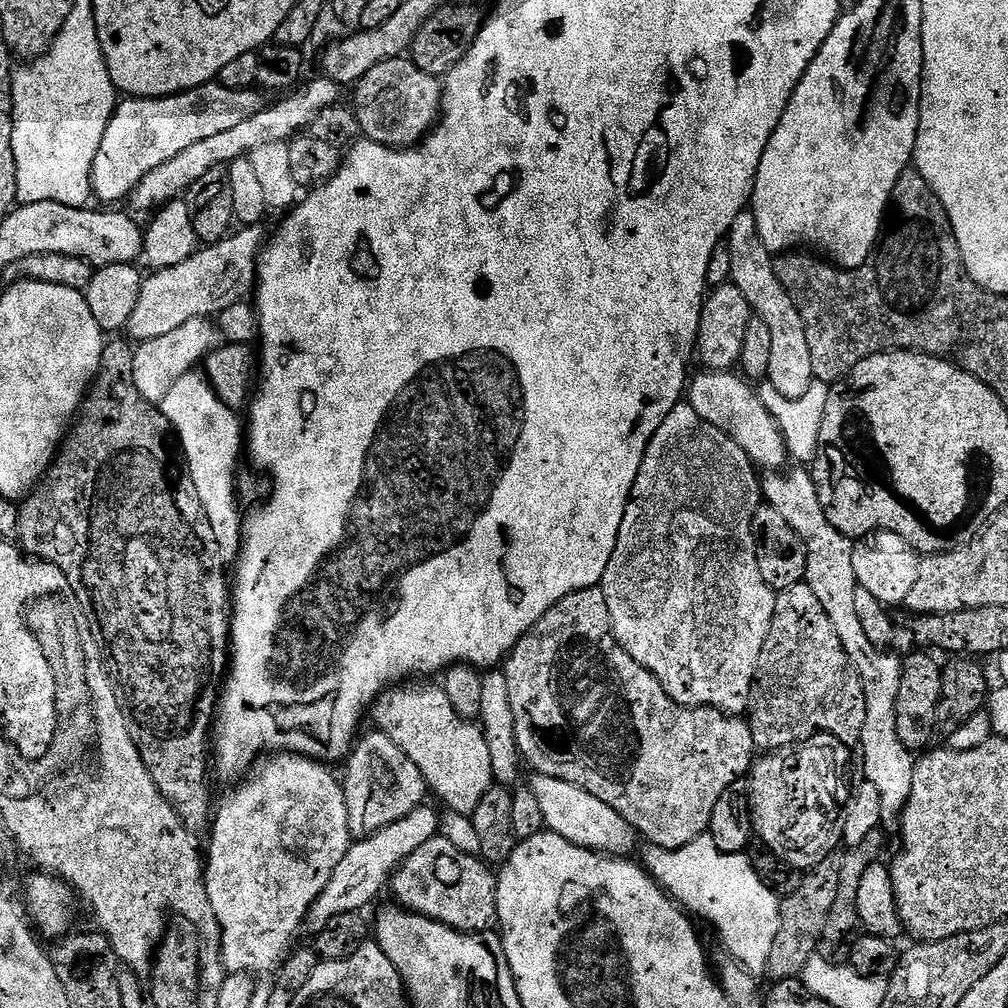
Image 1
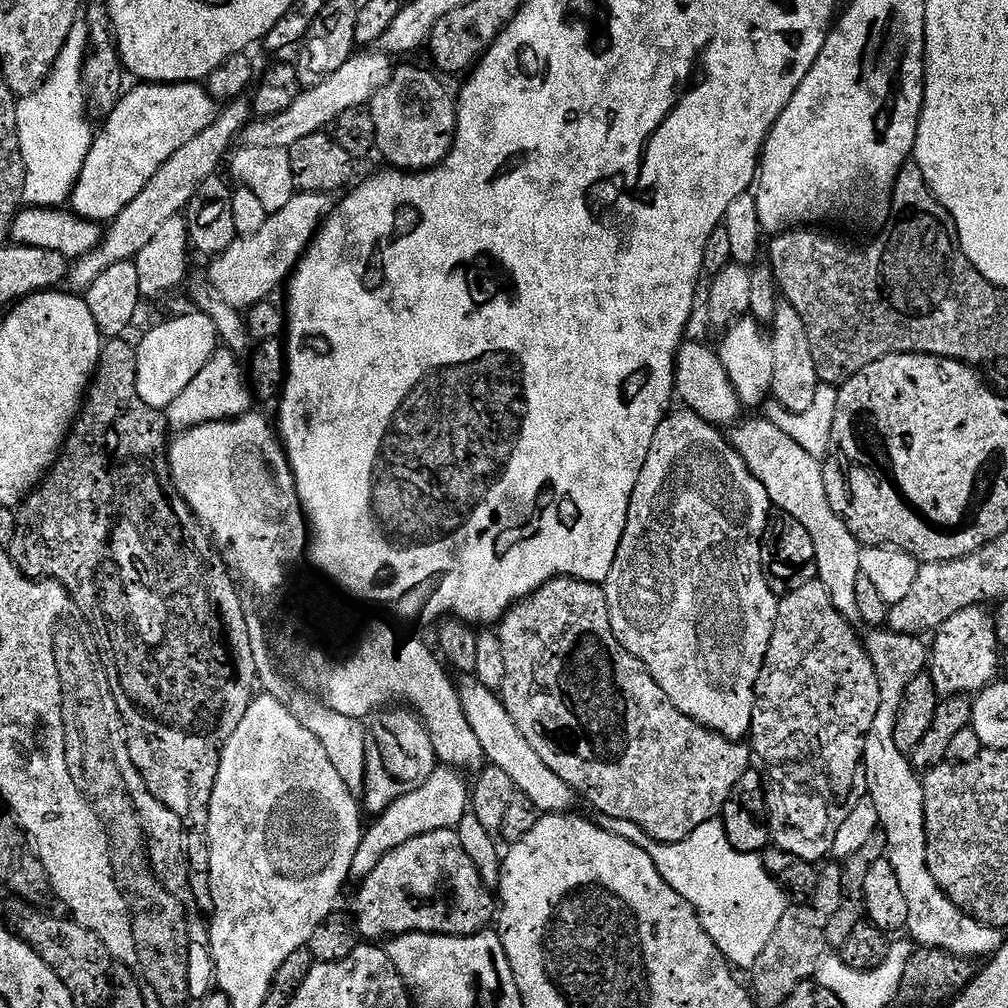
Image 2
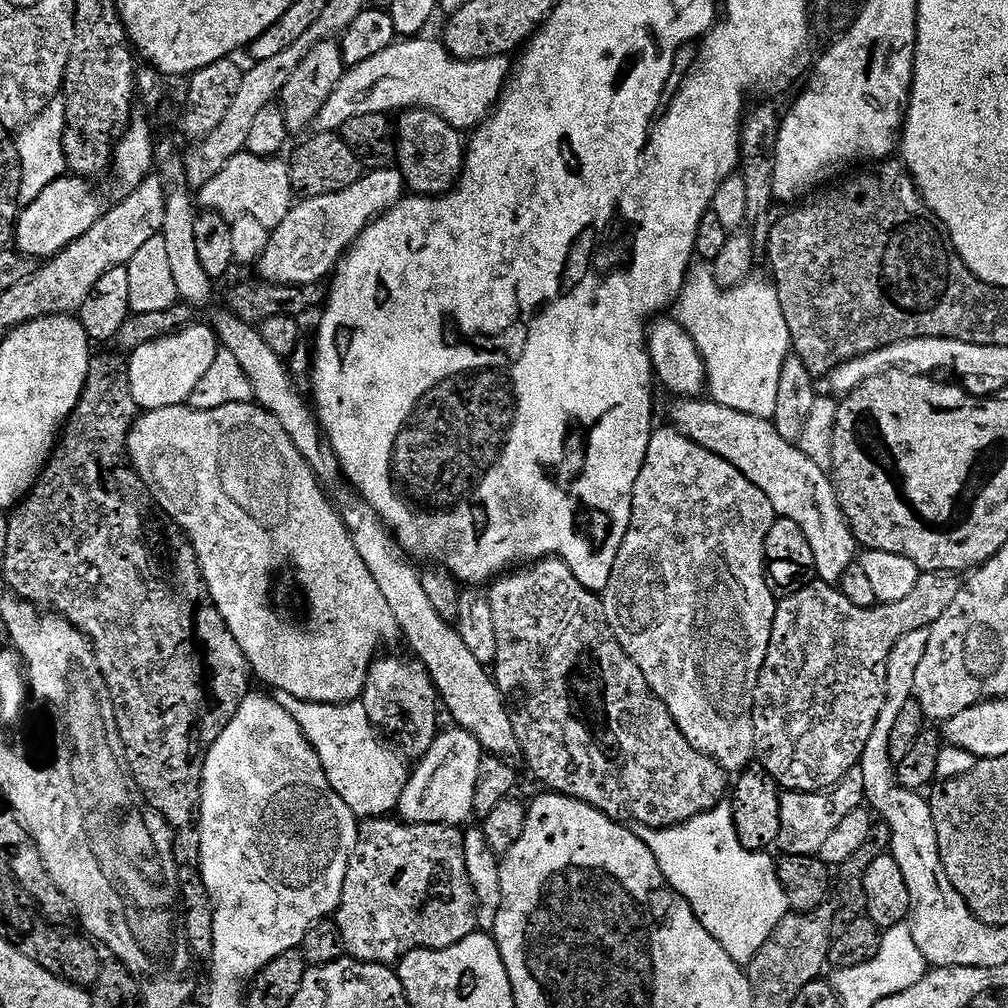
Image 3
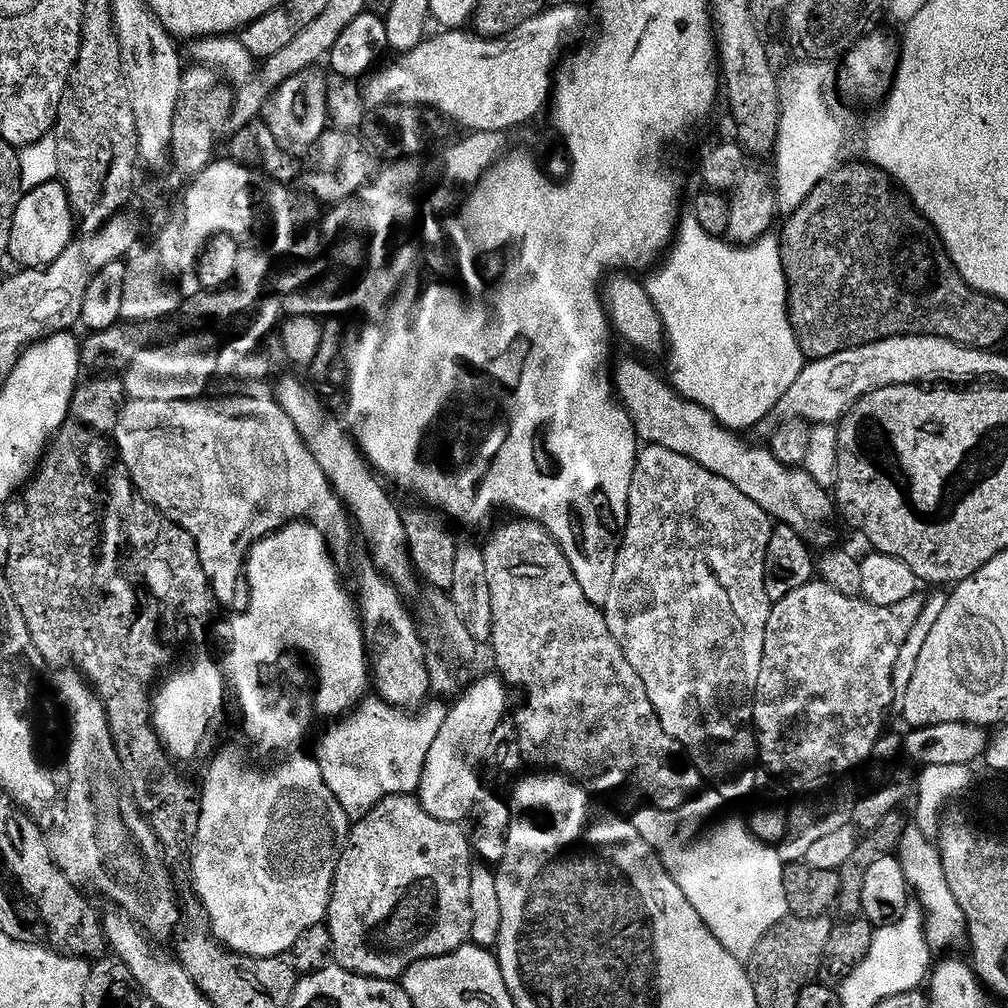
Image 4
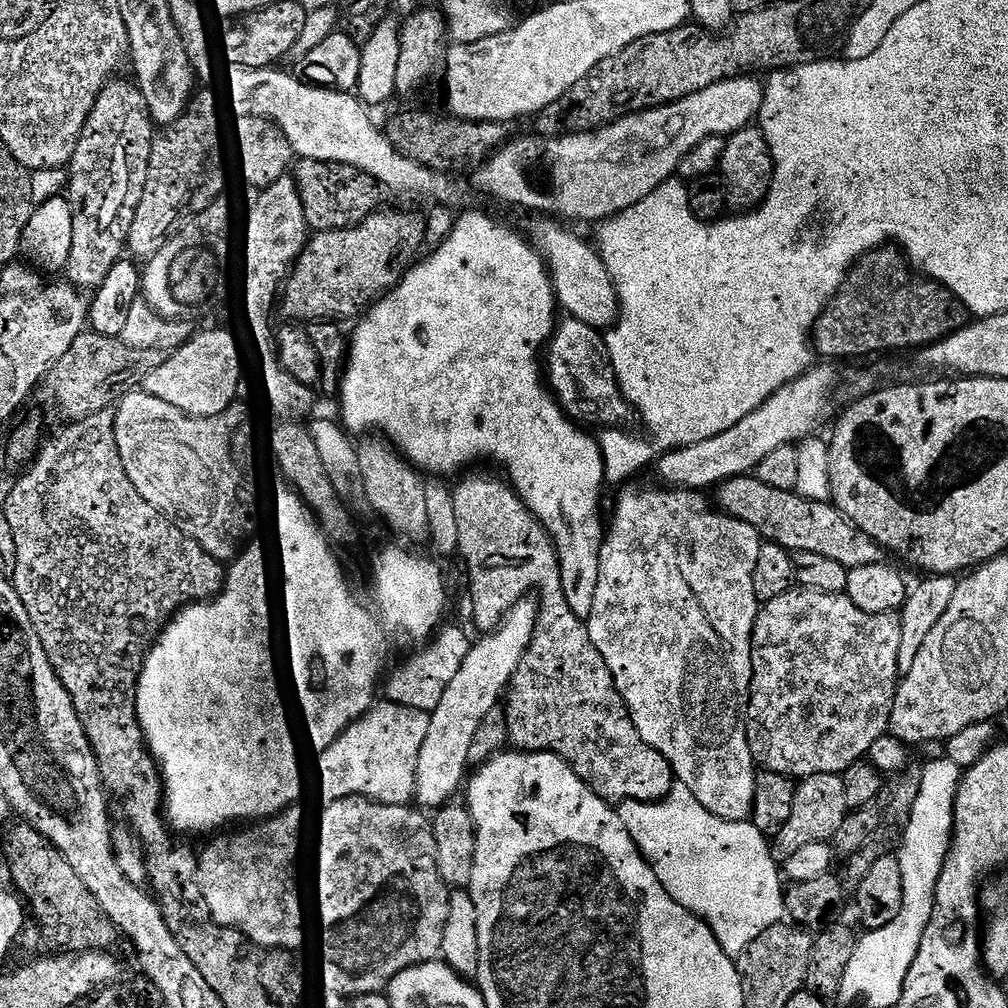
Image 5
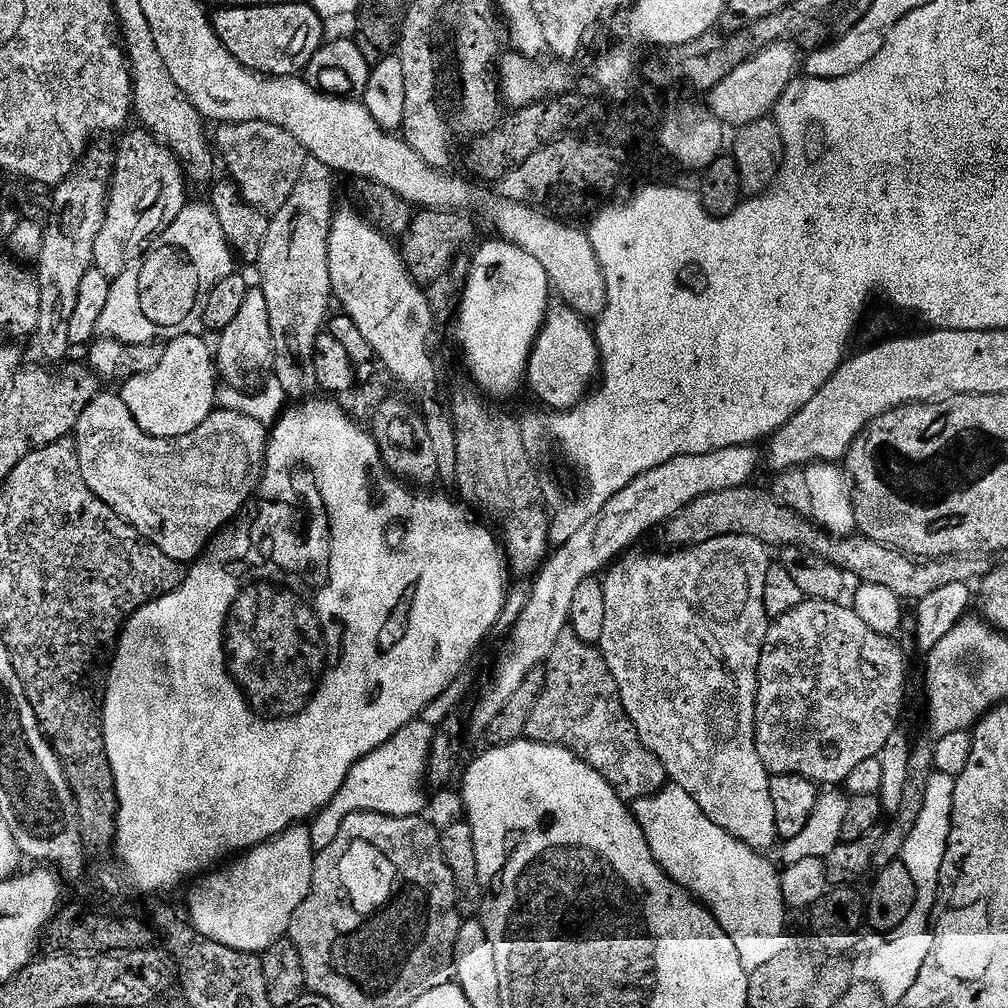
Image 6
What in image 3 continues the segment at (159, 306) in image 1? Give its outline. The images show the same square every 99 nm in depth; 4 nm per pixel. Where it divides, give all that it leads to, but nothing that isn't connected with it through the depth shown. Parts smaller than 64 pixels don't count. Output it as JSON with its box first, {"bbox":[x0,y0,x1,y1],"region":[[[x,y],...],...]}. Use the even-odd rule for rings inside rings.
{"bbox":[258,166,406,286],"region":[[[376,166],[365,171],[354,186],[334,194],[322,194],[318,198],[301,199],[293,203],[290,214],[282,218],[278,227],[271,229],[266,250],[260,256],[258,269],[259,279],[269,284],[286,284],[289,286],[305,286],[316,284],[319,280],[327,281],[333,275],[334,269],[340,263],[341,257],[348,251],[349,246],[361,236],[368,225],[377,216],[384,215],[405,195],[406,185],[404,176],[396,166]]]}

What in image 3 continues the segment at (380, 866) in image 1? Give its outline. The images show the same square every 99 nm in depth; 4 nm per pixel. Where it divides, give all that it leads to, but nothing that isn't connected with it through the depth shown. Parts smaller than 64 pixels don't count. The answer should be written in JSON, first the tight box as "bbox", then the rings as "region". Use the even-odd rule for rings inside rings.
{"bbox":[398,726,482,826],"region":[[[452,726],[449,729],[449,732],[444,730],[437,735],[428,753],[411,769],[408,785],[402,792],[398,807],[399,819],[410,824],[450,824],[453,826],[467,825],[469,823],[467,820],[473,819],[474,786],[478,786],[478,766],[482,749],[476,737],[465,728]]]}

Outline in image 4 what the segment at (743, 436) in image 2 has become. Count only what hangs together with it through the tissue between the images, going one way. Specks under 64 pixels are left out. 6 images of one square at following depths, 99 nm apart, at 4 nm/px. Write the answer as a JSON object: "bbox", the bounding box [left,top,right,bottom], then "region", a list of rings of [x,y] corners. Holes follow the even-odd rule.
{"bbox":[614,360,836,538],"region":[[[636,360],[622,361],[616,368],[616,376],[614,375],[615,395],[627,410],[628,417],[636,428],[637,437],[645,445],[666,446],[666,450],[674,450],[674,454],[682,454],[698,462],[706,470],[726,478],[726,482],[738,486],[738,490],[742,490],[746,498],[758,502],[758,506],[762,506],[773,521],[790,525],[794,531],[799,532],[805,538],[811,537],[811,532],[818,531],[823,525],[828,525],[833,516],[835,518],[836,504],[829,489],[824,488],[807,470],[800,466],[789,466],[782,463],[772,452],[771,447],[751,448],[746,441],[736,437],[739,435],[735,431],[721,428],[707,412],[684,399],[671,383],[661,380],[646,365],[639,364]]]}

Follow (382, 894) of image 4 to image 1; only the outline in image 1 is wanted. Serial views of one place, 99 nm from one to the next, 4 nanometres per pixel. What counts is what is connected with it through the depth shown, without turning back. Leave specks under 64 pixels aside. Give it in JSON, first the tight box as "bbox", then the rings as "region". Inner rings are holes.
{"bbox":[391,834,498,934],"region":[[[443,834],[430,838],[430,842],[418,846],[410,858],[406,858],[403,864],[396,869],[391,881],[391,891],[396,891],[396,896],[401,905],[409,912],[417,912],[420,916],[429,916],[439,924],[449,924],[457,932],[469,934],[483,933],[483,928],[497,923],[496,915],[496,881],[498,879],[495,871],[491,872],[489,865],[479,855],[471,851],[454,846]]]}

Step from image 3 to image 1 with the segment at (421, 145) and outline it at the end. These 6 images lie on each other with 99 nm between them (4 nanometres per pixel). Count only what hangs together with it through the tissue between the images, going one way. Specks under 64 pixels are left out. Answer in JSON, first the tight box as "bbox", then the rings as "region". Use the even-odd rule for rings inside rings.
{"bbox":[353,55,443,147],"region":[[[405,55],[378,63],[357,81],[353,91],[361,133],[388,147],[415,147],[436,126],[443,111],[441,77],[422,70],[415,60]]]}

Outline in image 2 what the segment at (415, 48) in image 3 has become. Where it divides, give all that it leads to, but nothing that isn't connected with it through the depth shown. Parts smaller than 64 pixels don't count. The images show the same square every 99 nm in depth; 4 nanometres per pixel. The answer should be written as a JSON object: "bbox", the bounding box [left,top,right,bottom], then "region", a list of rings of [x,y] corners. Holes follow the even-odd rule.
{"bbox":[239,54,394,150],"region":[[[384,54],[360,55],[353,55],[352,59],[346,62],[346,66],[342,66],[342,70],[326,76],[320,85],[301,91],[297,100],[285,113],[266,119],[253,119],[240,131],[239,143],[245,148],[283,148],[287,150],[298,142],[302,142],[302,138],[310,138],[310,134],[324,132],[327,124],[328,127],[335,125],[338,117],[346,114],[346,110],[364,108],[390,82],[394,64]]]}

